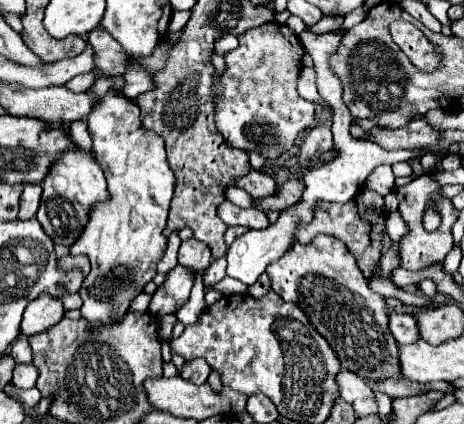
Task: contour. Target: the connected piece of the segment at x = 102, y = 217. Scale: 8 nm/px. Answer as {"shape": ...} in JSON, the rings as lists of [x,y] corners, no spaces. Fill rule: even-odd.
{"shape":[[[108,90],[106,96],[96,100],[96,108],[92,108],[86,122],[96,162],[106,174],[110,198],[108,202],[92,204],[88,224],[82,232],[86,234],[86,248],[84,236],[80,236],[70,246],[70,254],[80,252],[90,258],[90,274],[80,288],[84,300],[80,308],[82,316],[88,322],[112,324],[128,310],[132,298],[136,298],[156,276],[156,264],[160,262],[160,256],[164,256],[168,242],[164,228],[176,176],[166,162],[164,140],[158,134],[144,130],[138,104],[124,94]],[[136,238],[138,242],[132,242]]]}

